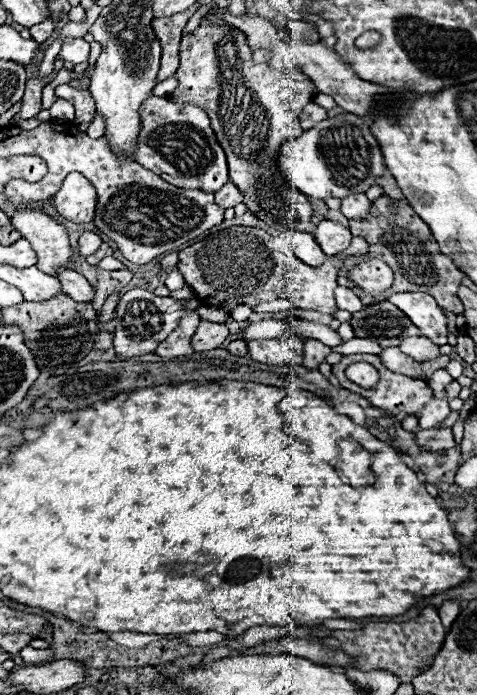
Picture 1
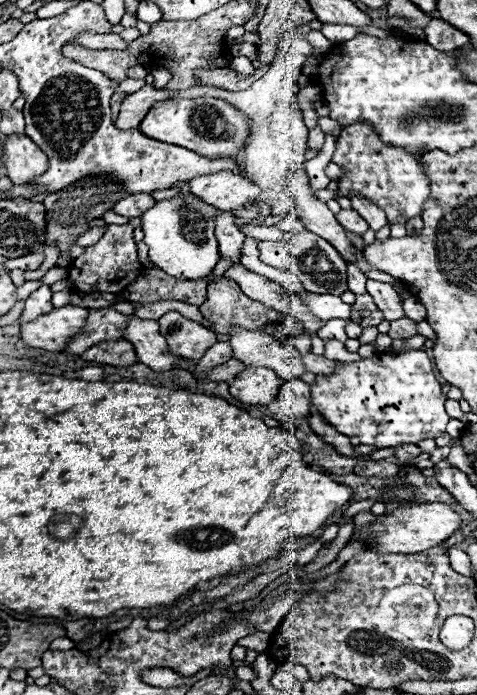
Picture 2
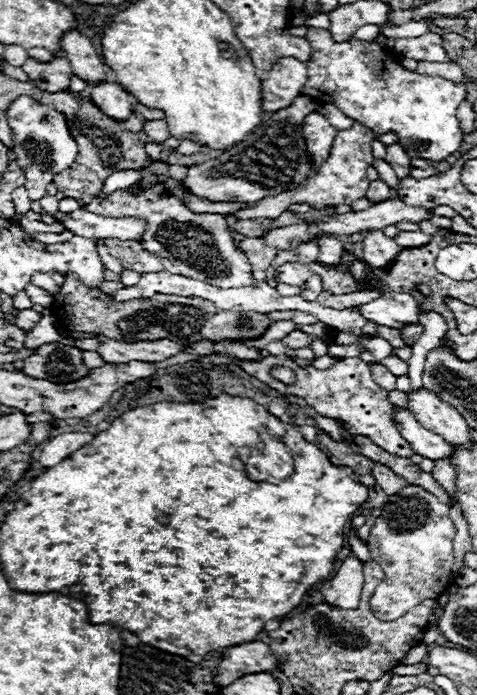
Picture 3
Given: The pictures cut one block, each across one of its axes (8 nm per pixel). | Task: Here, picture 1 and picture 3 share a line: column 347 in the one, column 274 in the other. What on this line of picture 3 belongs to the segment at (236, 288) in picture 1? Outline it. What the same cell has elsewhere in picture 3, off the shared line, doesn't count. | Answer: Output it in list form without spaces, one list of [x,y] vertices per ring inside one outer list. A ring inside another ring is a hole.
[[[246,238],[238,244],[240,250],[246,254],[250,266],[252,266],[252,278],[254,282],[266,282],[266,270],[276,258],[276,248],[268,248],[262,238]]]

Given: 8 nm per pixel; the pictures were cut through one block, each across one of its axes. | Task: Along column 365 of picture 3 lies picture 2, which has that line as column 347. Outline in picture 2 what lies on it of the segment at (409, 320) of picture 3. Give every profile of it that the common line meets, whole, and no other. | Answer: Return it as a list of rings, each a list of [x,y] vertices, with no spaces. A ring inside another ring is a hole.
[[[296,294],[304,306],[308,306],[308,310],[322,322],[328,322],[332,318],[350,318],[352,306],[344,304],[340,300],[340,296],[334,294]]]

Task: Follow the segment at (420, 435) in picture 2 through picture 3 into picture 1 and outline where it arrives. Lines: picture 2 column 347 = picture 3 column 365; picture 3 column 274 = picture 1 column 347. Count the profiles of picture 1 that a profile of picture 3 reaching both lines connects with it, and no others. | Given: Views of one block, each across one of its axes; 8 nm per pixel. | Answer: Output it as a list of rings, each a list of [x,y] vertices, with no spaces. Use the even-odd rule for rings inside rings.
[[[350,354],[350,356],[344,356],[338,364],[332,366],[332,370],[334,370],[336,378],[340,380],[342,388],[364,396],[374,408],[382,408],[384,412],[388,412],[388,414],[392,414],[392,416],[400,416],[400,418],[402,418],[402,416],[408,416],[408,414],[418,416],[418,414],[420,414],[420,408],[424,408],[424,404],[428,404],[428,400],[432,400],[432,390],[428,388],[428,384],[426,384],[424,380],[416,380],[416,378],[410,378],[410,376],[404,376],[404,374],[390,372],[390,370],[380,362],[380,358],[378,358],[376,354]],[[360,360],[370,362],[370,364],[378,370],[378,374],[380,374],[380,382],[378,382],[378,386],[372,388],[372,390],[360,388],[360,386],[356,386],[354,382],[350,382],[350,380],[344,376],[344,370],[346,370],[352,362],[360,362]]]

